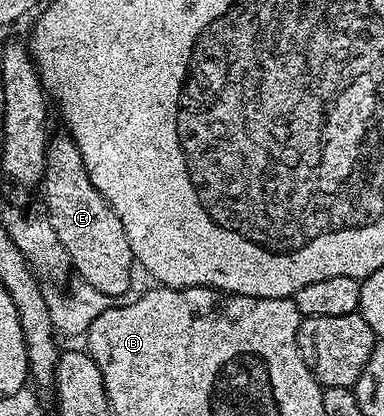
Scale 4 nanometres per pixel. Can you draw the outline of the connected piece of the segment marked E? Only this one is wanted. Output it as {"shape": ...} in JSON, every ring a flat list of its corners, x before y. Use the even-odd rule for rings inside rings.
{"shape":[[60,132,48,139,45,147,45,175,41,177,39,190,45,193,43,205,51,220,51,228,59,236,59,244,67,248,72,273,98,292,116,300,129,290,133,282,135,259,123,220,109,207,104,198,91,184,83,164,83,156,68,133]]}

